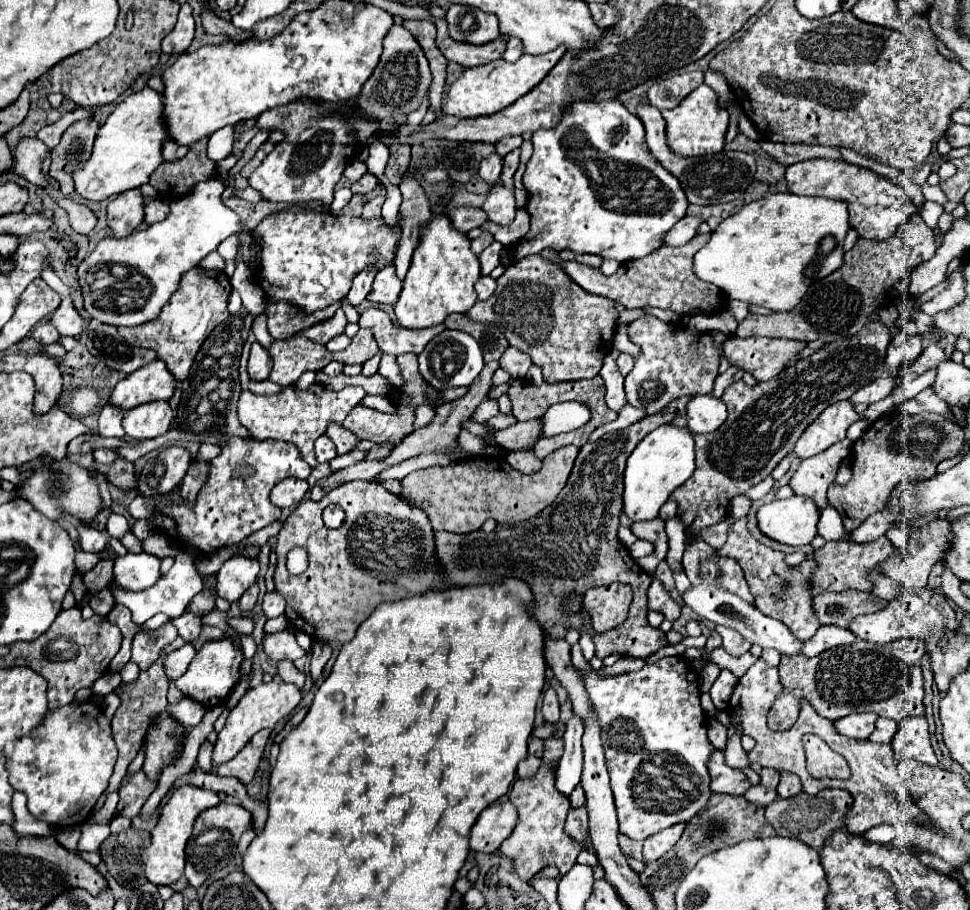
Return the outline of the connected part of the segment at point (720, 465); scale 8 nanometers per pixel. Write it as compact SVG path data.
M872 321L858 335L820 347L814 355L800 359L772 381L760 381L754 387L748 387L744 381L736 381L724 391L722 401L728 407L726 423L714 433L694 435L696 471L672 493L672 499L678 503L676 517L686 527L686 551L682 563L692 585L700 585L704 579L700 573L702 561L714 559L720 565L716 585L736 593L748 603L754 603L740 563L734 557L720 557L718 549L702 541L702 529L724 521L732 497L746 493L752 485L766 479L774 467L792 453L800 433L804 433L804 429L828 405L852 397L852 393L882 377L886 349L894 333L896 331L884 323Z

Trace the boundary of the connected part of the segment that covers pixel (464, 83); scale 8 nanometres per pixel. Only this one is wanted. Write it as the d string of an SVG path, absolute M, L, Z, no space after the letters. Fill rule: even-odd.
M560 47L560 49L556 49L552 53L544 53L544 55L522 55L514 63L496 59L496 61L490 61L488 65L466 69L464 75L450 85L450 91L448 91L446 103L442 105L442 111L444 111L444 115L454 115L460 119L498 113L504 107L512 105L522 95L526 95L532 87L536 87L548 75L548 71L560 61L560 57L564 53L566 53L566 49Z

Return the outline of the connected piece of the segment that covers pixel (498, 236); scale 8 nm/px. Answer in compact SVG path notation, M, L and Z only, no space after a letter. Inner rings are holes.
M518 209L516 219L514 219L512 225L508 225L508 227L500 225L498 227L496 223L488 221L488 223L482 225L482 229L490 231L494 235L494 239L500 241L502 245L512 245L512 243L518 243L528 233L528 229L530 229L530 215L526 213L526 209Z

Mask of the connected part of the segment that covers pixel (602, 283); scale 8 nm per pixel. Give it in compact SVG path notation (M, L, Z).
M712 233L696 235L692 241L688 241L682 247L660 247L654 253L628 261L618 267L614 275L604 275L596 267L582 265L578 261L564 261L554 249L544 249L540 253L544 259L552 259L552 263L560 263L560 267L582 287L588 289L590 293L604 295L616 303L622 303L628 309L634 307L660 307L660 309L670 309L678 315L714 315L726 311L728 299L726 295L716 289L716 285L708 285L706 281L698 281L696 273L692 273L692 261L696 251L708 243Z

